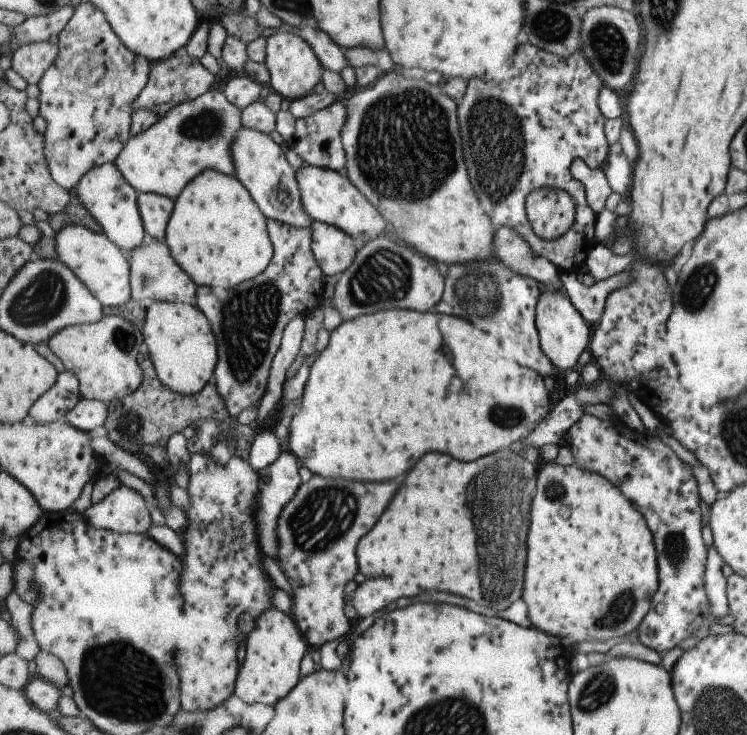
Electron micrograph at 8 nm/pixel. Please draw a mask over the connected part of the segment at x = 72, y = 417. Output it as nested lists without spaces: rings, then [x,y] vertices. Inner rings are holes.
[[[82,399],[67,416],[66,422],[83,430],[93,432],[97,426],[104,426],[109,418],[109,406],[99,400]]]

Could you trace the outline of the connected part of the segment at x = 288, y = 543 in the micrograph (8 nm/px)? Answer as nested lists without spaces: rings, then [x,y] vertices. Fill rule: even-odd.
[[[312,476],[311,480],[305,482],[305,484],[301,484],[301,488],[297,490],[297,494],[295,494],[291,499],[291,502],[286,504],[285,508],[283,508],[283,512],[281,512],[277,524],[277,536],[279,537],[278,564],[283,568],[283,573],[294,590],[294,596],[292,597],[293,610],[291,616],[294,618],[295,623],[299,628],[301,628],[301,631],[306,635],[307,642],[309,642],[311,649],[318,649],[320,646],[323,646],[323,644],[331,642],[331,640],[343,640],[349,633],[349,630],[351,630],[351,622],[349,622],[349,618],[347,618],[347,614],[345,614],[345,606],[347,606],[347,602],[345,602],[345,586],[355,578],[357,572],[360,572],[358,562],[359,542],[361,542],[363,536],[371,532],[371,528],[379,522],[379,518],[381,518],[383,512],[387,510],[389,502],[393,500],[395,492],[397,492],[397,484],[395,484],[395,482],[377,482],[377,484],[375,484],[375,482],[363,482],[363,484],[361,484],[361,482],[353,482],[353,480],[341,480],[341,478]]]

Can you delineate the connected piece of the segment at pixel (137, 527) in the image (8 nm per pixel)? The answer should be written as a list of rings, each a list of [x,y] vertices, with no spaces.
[[[123,485],[108,498],[91,505],[85,512],[93,526],[119,534],[148,534],[151,522],[151,507],[137,490]]]

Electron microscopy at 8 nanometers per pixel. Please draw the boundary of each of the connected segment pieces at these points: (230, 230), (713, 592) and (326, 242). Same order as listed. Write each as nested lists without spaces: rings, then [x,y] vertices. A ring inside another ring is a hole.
[[[207,170],[191,180],[183,196],[179,196],[165,242],[171,244],[169,250],[174,260],[183,264],[183,270],[197,284],[229,290],[263,274],[273,262],[275,250],[267,222],[249,190],[235,176]]]
[[[714,545],[708,549],[708,566],[705,576],[705,588],[711,602],[711,612],[715,618],[721,618],[730,613],[728,602],[728,578],[723,574],[725,560],[717,552]]]
[[[315,221],[311,230],[313,253],[324,275],[345,273],[358,255],[353,238],[342,229],[320,221]]]

